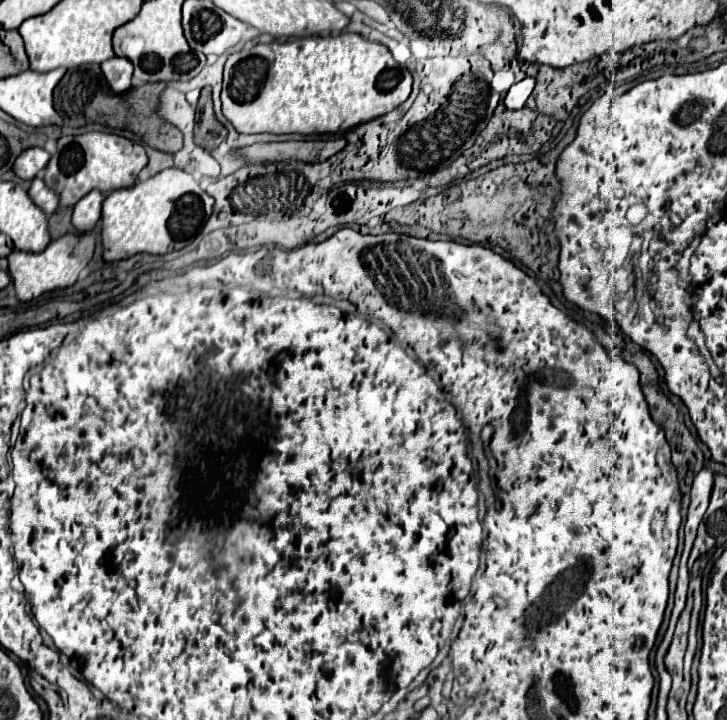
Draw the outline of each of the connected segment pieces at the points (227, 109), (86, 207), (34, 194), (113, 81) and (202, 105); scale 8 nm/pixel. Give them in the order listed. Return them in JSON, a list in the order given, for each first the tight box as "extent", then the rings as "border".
[{"extent":[222,31,412,133],"border":[[[346,31],[338,37],[302,37],[286,43],[258,43],[252,49],[232,53],[224,65],[222,113],[238,133],[340,133],[390,113],[408,99],[410,91],[412,75],[392,59],[384,45]]]},{"extent":[72,191,102,233],"border":[[[90,191],[86,197],[82,197],[74,209],[72,209],[72,225],[76,227],[76,231],[84,233],[90,231],[98,219],[100,219],[100,209],[102,209],[102,193],[100,191]]]},{"extent":[28,179,58,217],"border":[[[32,179],[32,185],[28,189],[30,199],[36,203],[36,207],[40,207],[48,217],[58,209],[58,195],[54,195],[54,191],[50,191],[42,179]]]},{"extent":[102,57,132,93],"border":[[[112,57],[102,63],[102,73],[112,93],[124,93],[132,87],[132,63],[122,57]]]},{"extent":[194,87,226,151],"border":[[[204,87],[198,99],[198,121],[194,129],[194,143],[198,143],[206,151],[214,151],[224,139],[226,139],[226,129],[218,119],[214,117],[212,109],[211,88]]]}]

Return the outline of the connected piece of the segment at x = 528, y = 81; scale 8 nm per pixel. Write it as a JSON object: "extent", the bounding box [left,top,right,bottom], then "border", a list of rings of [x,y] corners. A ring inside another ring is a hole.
{"extent":[504,77,534,109],"border":[[[526,77],[526,79],[514,83],[514,85],[508,89],[508,93],[506,93],[504,105],[506,105],[508,109],[522,109],[524,103],[526,103],[526,99],[530,97],[532,89],[534,89],[534,79],[532,79],[532,77]]]}

